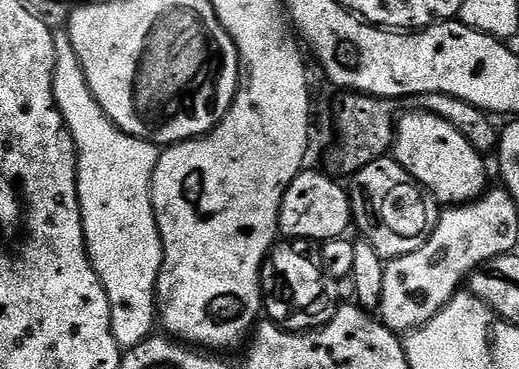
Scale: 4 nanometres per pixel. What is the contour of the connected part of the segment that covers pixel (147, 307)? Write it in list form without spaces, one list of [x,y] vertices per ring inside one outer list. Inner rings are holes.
[[[63,30],[55,32],[53,94],[55,105],[63,115],[71,141],[75,144],[75,181],[83,219],[83,240],[87,244],[89,262],[109,298],[113,338],[117,338],[120,349],[135,348],[152,335],[151,327],[157,324],[155,287],[163,265],[163,239],[155,221],[155,207],[151,205],[151,179],[159,161],[160,149],[147,140],[139,140],[123,132],[104,114],[97,98],[93,98],[89,90],[81,62]]]

